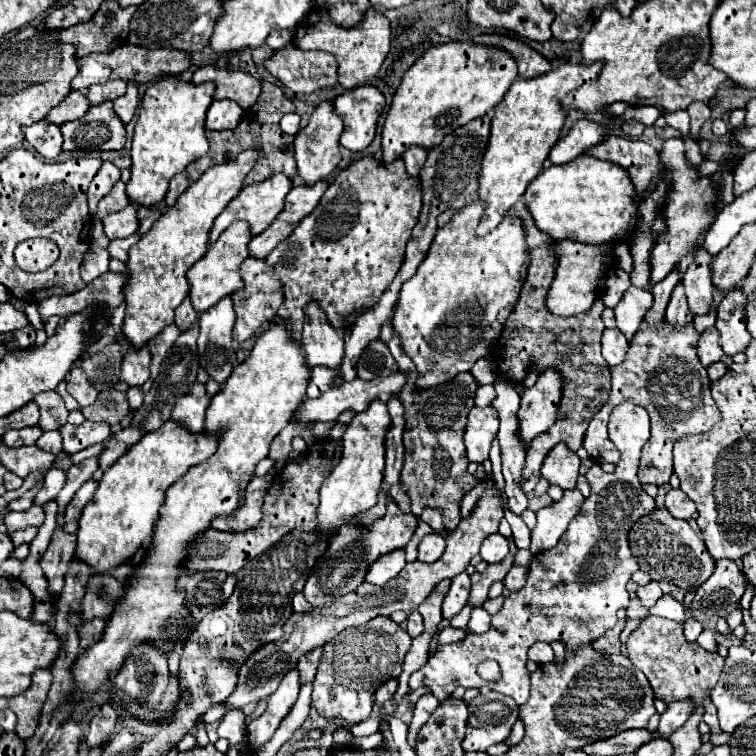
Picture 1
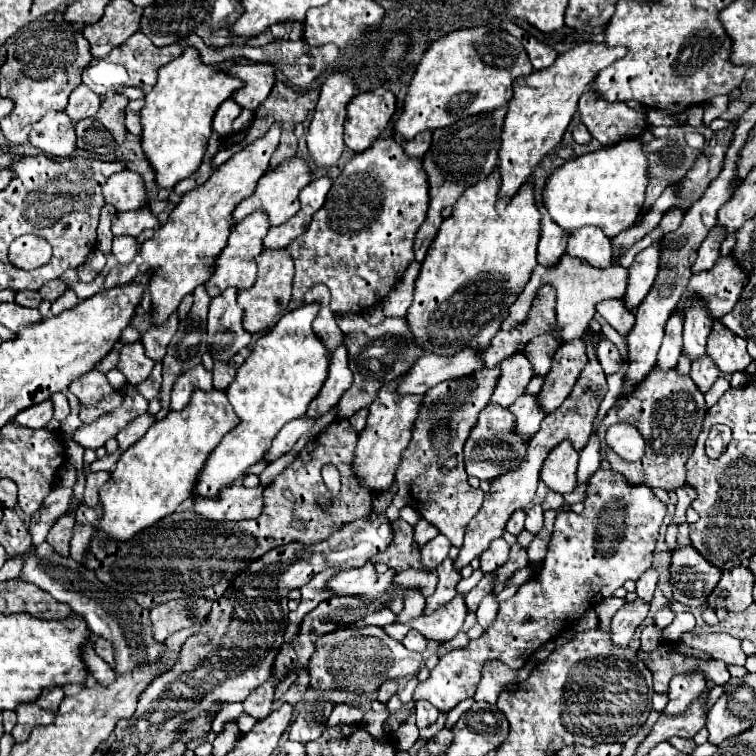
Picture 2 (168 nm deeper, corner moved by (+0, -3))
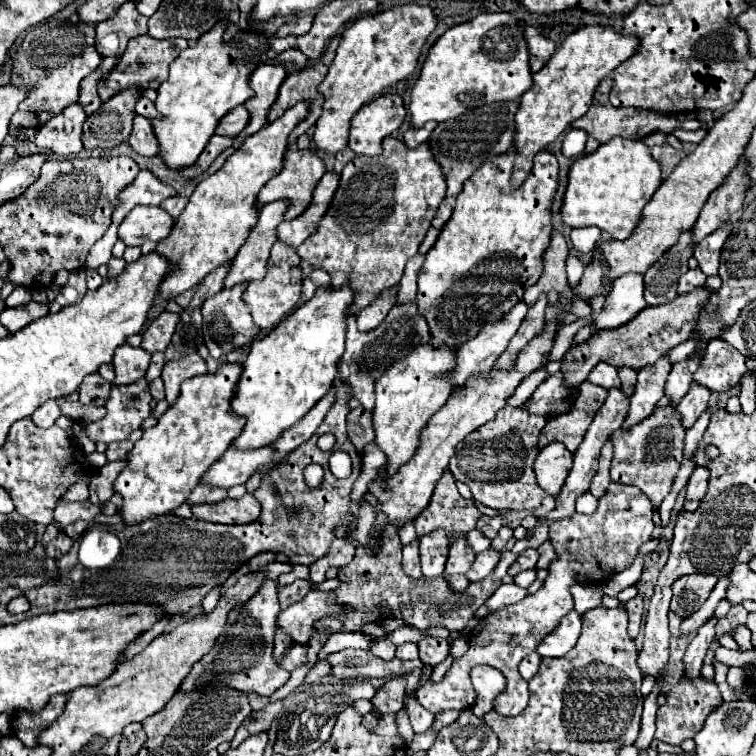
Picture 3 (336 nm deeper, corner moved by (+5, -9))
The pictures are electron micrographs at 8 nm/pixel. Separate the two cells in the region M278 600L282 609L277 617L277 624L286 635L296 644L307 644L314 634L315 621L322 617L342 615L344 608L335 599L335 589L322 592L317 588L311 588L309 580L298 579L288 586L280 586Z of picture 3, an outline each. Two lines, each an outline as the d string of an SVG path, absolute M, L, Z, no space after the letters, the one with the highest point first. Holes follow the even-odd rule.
M298 579L288 586L280 586L278 591L278 600L282 610L285 610L289 605L300 602L311 590L309 580Z
M317 588L295 604L279 612L277 624L296 644L307 644L314 634L315 621L322 617L342 615L344 608L335 599L335 589L322 592Z

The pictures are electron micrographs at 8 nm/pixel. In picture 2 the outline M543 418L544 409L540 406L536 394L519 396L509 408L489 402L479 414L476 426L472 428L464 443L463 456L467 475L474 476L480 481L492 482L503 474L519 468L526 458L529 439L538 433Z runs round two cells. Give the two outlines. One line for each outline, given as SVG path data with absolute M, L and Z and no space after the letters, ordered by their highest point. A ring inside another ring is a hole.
M523 394L509 407L516 417L516 432L522 438L531 439L538 433L542 419L545 418L544 409L539 404L538 395Z
M489 402L479 414L476 426L472 428L464 443L464 465L468 476L492 482L521 466L521 462L526 458L529 439L518 435L516 426L516 417L509 408Z

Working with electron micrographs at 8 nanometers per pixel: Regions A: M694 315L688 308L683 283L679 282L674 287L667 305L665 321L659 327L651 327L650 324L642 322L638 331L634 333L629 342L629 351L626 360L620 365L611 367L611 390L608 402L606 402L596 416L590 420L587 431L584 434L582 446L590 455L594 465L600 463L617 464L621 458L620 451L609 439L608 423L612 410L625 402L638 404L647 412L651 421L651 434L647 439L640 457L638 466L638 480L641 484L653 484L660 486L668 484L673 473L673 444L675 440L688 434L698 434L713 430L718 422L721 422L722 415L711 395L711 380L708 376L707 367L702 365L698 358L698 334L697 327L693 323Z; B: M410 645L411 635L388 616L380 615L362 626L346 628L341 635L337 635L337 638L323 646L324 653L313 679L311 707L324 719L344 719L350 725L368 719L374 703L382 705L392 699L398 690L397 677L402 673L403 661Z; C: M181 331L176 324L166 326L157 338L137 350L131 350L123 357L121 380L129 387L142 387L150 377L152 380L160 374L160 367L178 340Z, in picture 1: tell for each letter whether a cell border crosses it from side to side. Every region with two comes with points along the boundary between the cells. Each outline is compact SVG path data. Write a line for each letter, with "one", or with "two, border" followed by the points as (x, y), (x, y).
A: two, border (665, 320), (672, 325), (681, 325), (692, 320)
B: two, border (396, 678), (388, 678), (373, 693), (372, 700), (374, 702)
C: two, border (147, 345), (151, 356), (148, 365), (151, 376)

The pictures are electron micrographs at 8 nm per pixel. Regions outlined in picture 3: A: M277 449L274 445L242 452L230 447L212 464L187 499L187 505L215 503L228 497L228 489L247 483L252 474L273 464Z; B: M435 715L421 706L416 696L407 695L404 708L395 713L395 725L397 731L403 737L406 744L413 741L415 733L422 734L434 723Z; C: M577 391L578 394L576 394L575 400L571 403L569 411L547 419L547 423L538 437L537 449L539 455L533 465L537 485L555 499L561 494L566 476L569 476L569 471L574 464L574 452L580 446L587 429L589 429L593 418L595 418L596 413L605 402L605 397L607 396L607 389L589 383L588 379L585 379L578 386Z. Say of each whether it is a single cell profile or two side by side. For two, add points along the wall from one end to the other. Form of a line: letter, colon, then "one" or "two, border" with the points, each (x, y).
A: two, border (201, 482), (211, 486), (228, 488)
B: two, border (405, 706), (410, 726), (416, 732)
C: two, border (539, 451), (551, 441), (560, 441), (573, 453)

